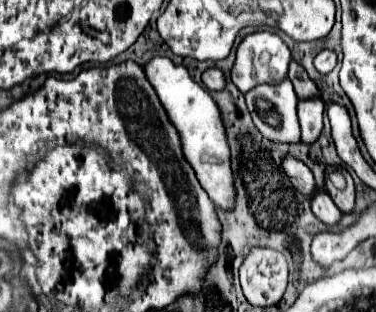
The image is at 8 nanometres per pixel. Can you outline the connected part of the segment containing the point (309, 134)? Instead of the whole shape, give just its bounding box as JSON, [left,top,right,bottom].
[298,99,324,143]

